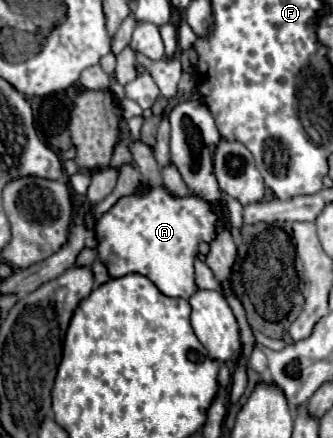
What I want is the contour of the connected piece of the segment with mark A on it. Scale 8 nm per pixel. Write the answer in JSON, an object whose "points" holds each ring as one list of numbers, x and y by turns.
{"points":[[154,187,148,195,132,195,132,199,116,203,116,207,96,221,96,235,100,239,98,253,104,259,110,277,138,273,148,277,164,295,190,299,198,291,194,281,198,243,212,241,216,219,210,203,204,203,194,195,184,199,172,197,166,189]]}

